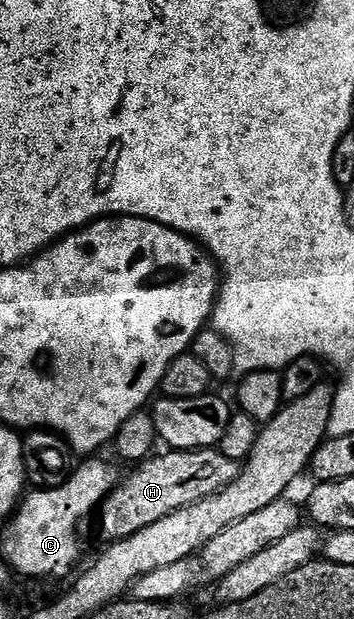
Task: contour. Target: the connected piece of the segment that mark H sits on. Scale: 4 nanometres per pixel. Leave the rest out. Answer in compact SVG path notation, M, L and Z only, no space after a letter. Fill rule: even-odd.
M221 448L176 449L165 452L162 454L159 452L141 462L135 468L138 470L127 481L125 478L102 502L97 517L99 516L98 525L102 528L103 535L107 537L105 539L107 542L123 541L126 537L136 535L136 531L144 531L144 527L156 523L156 519L164 519L164 515L172 515L172 511L180 511L180 507L200 503L200 499L208 499L208 495L221 493L224 487L228 487L238 477L239 462L228 459L228 455L224 455Z

